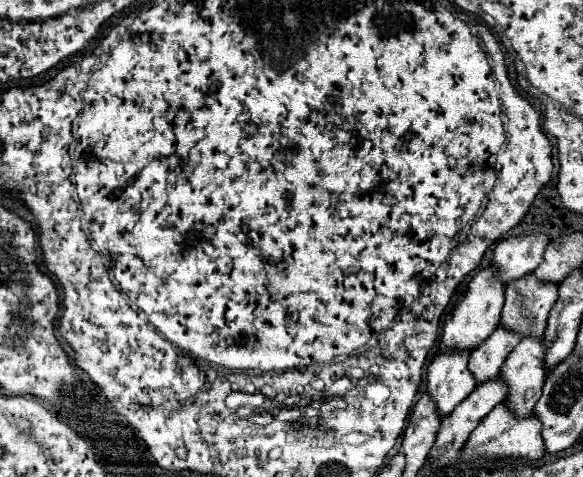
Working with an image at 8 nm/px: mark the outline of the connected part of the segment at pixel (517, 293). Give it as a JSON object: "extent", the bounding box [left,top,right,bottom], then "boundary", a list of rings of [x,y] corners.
{"extent":[502,272,558,336],"boundary":[[[534,272],[514,280],[506,286],[506,302],[502,310],[502,324],[518,328],[522,336],[540,336],[546,328],[548,314],[558,300],[558,284],[542,282]]]}

